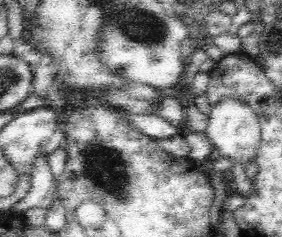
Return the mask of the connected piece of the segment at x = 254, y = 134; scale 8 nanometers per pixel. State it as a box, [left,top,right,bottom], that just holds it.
[205,98,261,165]

